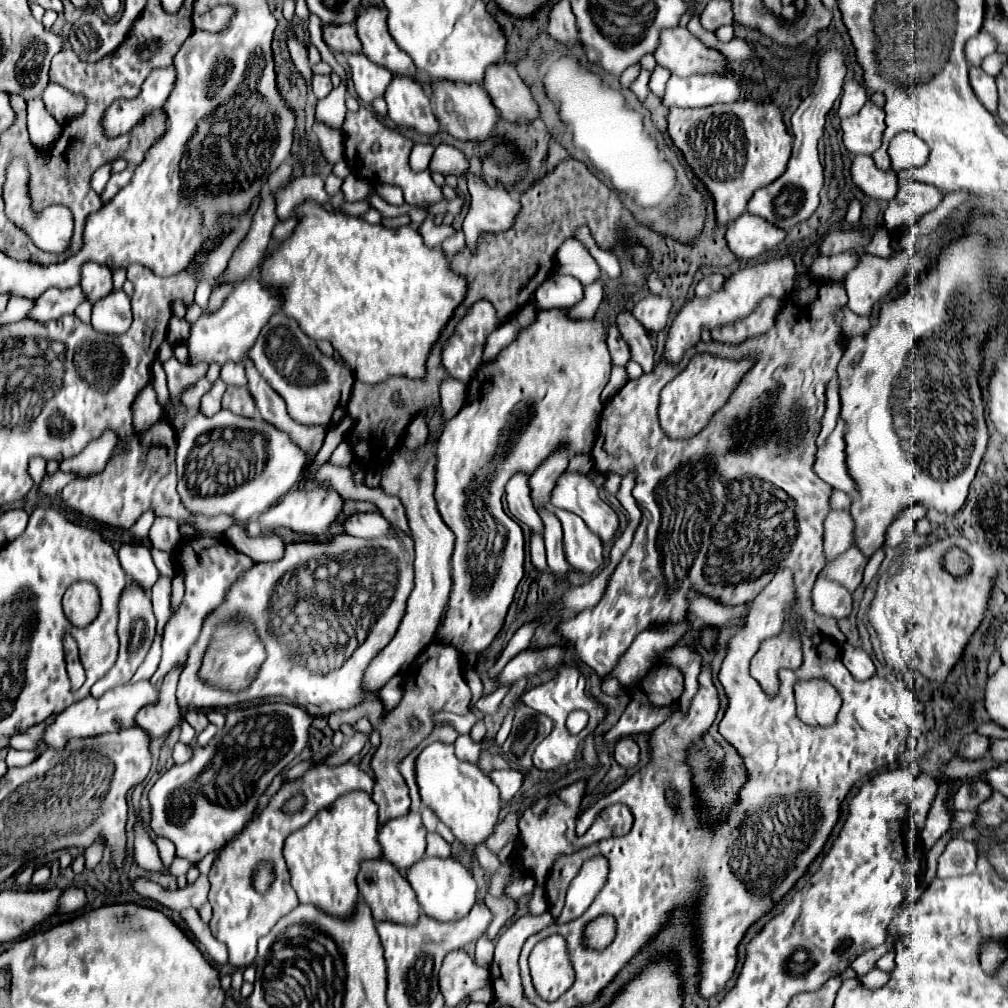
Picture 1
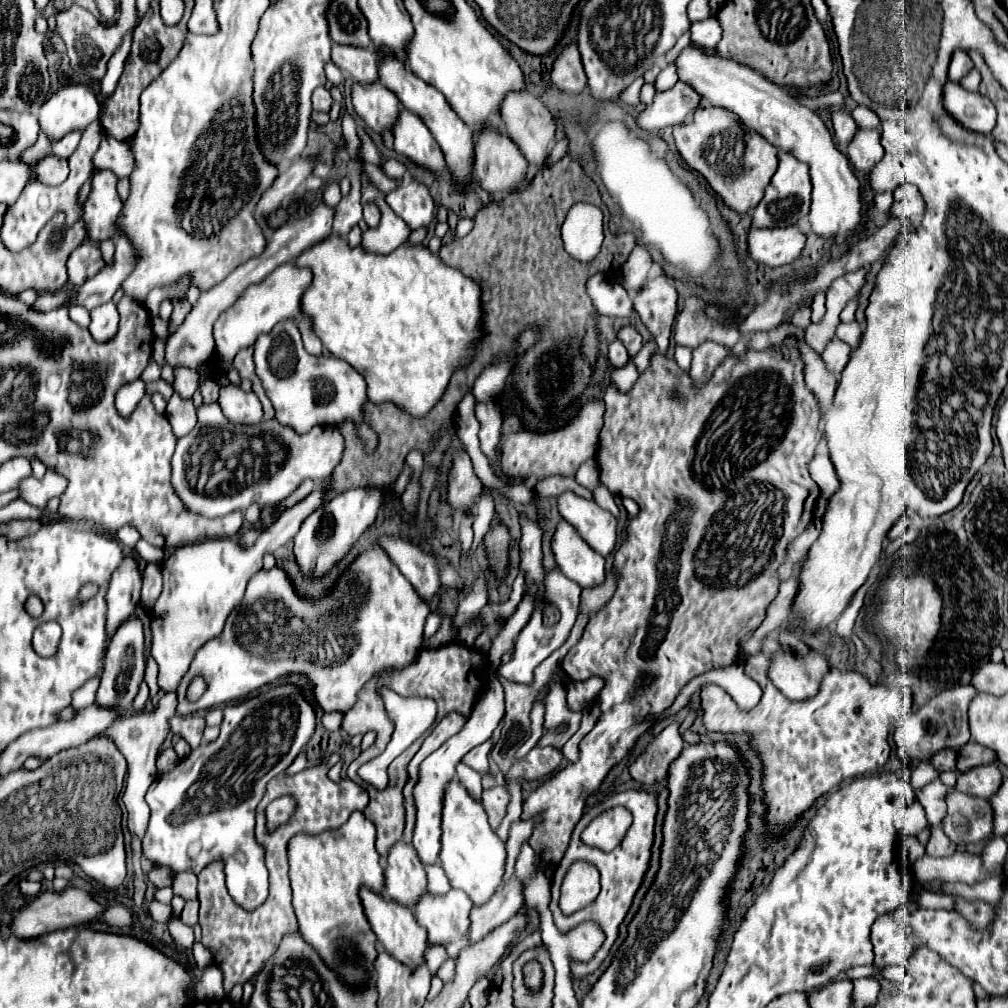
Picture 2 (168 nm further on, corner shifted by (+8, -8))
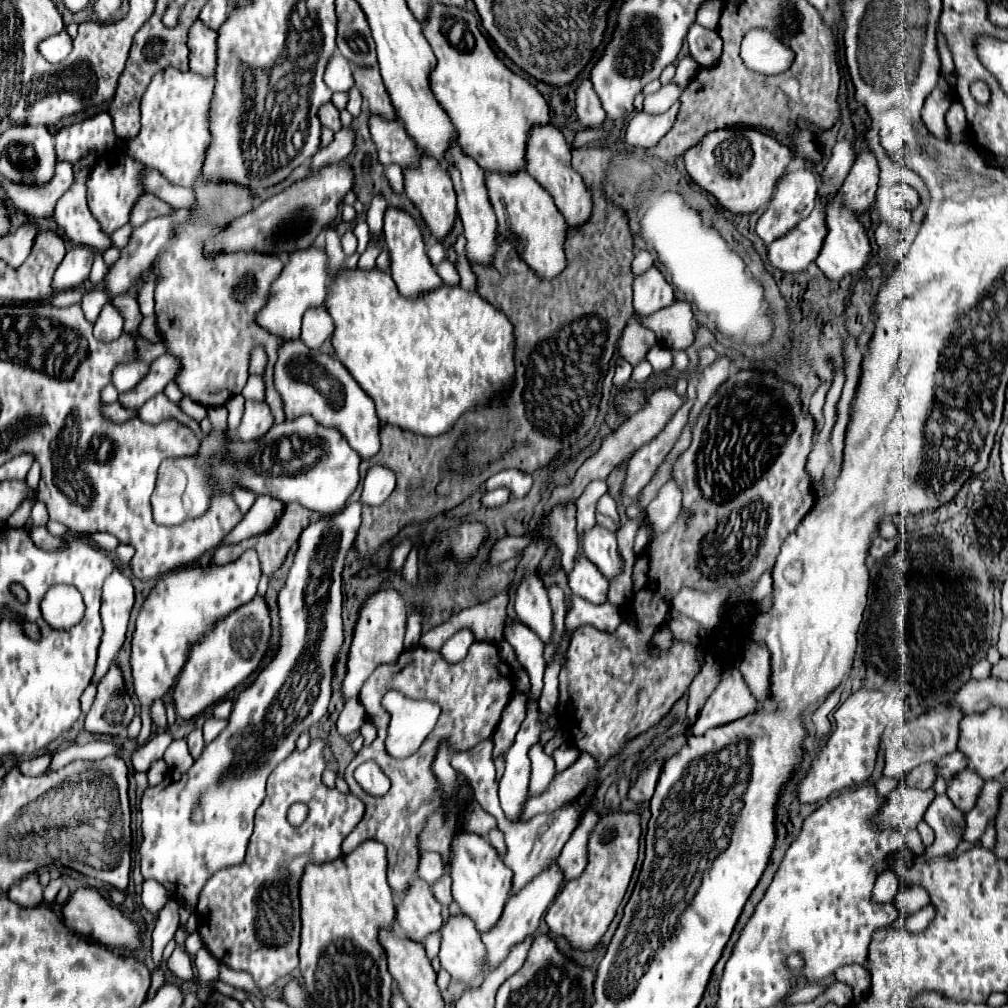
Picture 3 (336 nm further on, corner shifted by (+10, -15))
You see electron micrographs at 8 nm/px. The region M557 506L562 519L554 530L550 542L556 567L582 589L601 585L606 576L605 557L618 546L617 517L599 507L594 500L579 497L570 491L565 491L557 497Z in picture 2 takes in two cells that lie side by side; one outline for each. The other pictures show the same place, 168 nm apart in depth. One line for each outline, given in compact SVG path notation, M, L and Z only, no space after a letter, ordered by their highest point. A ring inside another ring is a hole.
M565 491L557 497L557 506L559 506L558 512L562 519L570 522L575 527L577 534L600 556L607 557L618 546L617 517L613 516L610 511L599 507L594 500L579 497L574 492Z
M560 520L552 535L550 548L558 570L580 588L594 588L605 581L606 558L597 554L570 522Z

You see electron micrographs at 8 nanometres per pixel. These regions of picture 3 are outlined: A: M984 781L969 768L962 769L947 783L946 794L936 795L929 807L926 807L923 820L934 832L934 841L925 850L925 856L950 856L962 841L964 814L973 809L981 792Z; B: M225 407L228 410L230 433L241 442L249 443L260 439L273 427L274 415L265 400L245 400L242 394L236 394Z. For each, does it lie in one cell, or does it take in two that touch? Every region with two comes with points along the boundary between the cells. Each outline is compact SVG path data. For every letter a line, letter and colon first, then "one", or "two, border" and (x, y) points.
A: two, border (946, 793), (952, 804), (963, 814)
B: two, border (246, 400), (243, 403), (241, 420), (235, 430), (235, 434)

